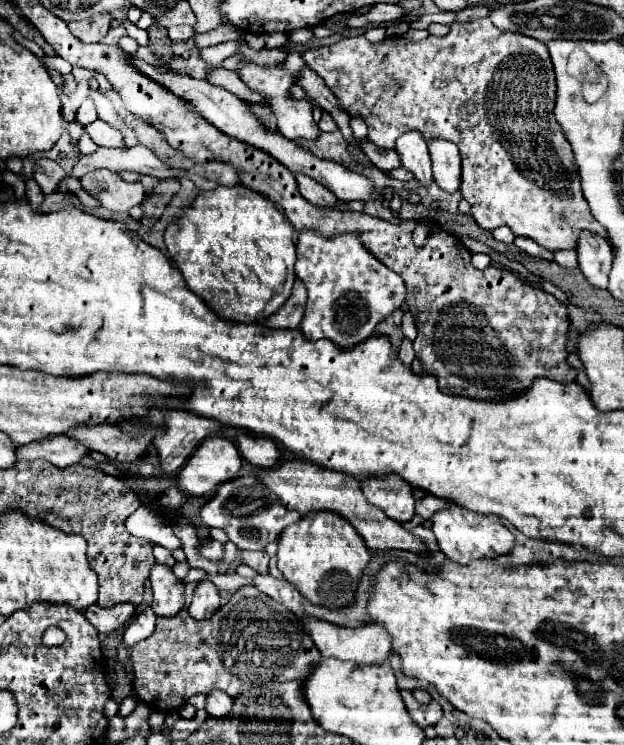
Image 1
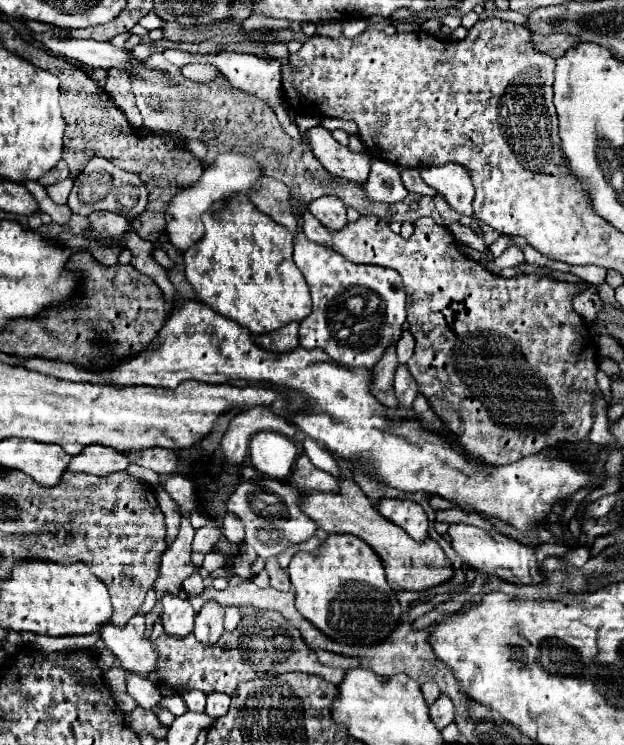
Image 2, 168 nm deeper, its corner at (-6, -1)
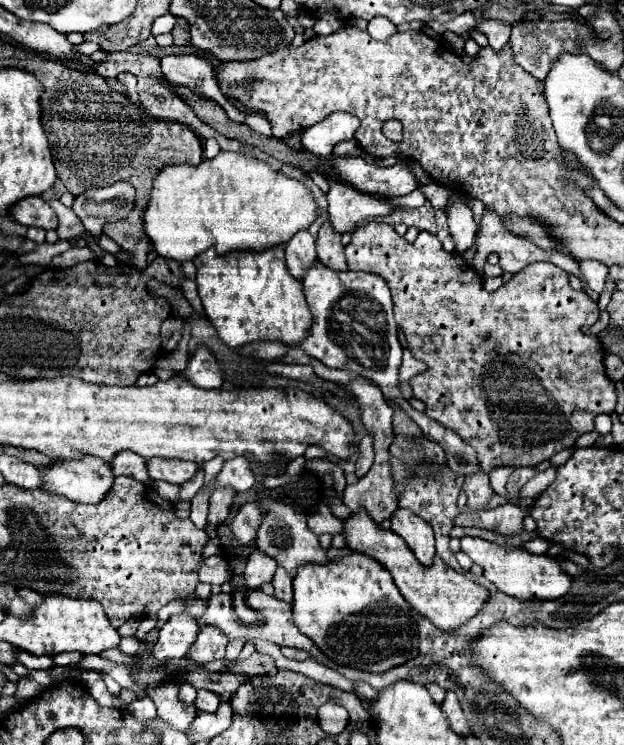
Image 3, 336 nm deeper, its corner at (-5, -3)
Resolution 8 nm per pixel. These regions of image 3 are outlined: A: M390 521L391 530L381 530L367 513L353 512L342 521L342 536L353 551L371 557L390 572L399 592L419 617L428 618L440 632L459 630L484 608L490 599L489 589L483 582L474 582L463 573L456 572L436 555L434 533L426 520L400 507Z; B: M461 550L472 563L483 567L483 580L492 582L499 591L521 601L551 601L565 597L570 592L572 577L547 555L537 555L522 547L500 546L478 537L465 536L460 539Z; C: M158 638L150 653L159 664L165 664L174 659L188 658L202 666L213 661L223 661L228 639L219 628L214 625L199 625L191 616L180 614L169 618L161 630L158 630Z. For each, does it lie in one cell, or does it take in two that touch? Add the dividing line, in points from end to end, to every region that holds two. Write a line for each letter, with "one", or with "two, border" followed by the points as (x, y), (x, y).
A: two, border (390, 530), (405, 542), (414, 557), (422, 565), (429, 566), (436, 555)
B: one
C: two, border (201, 626), (193, 642), (186, 657)

